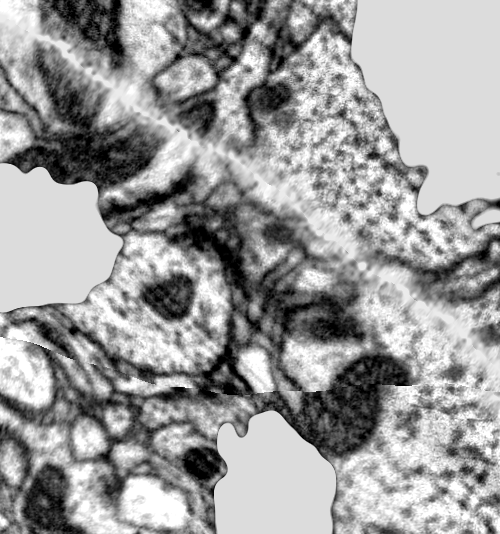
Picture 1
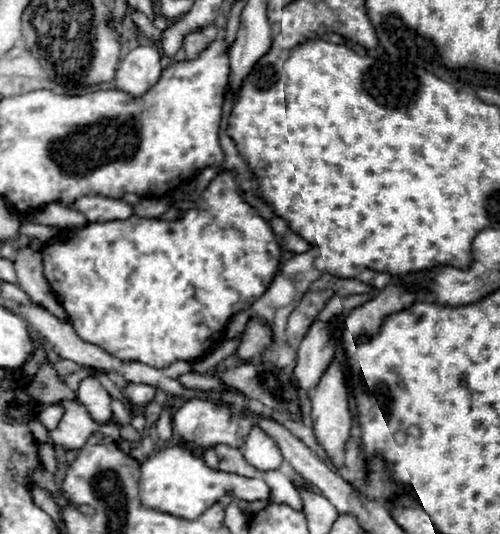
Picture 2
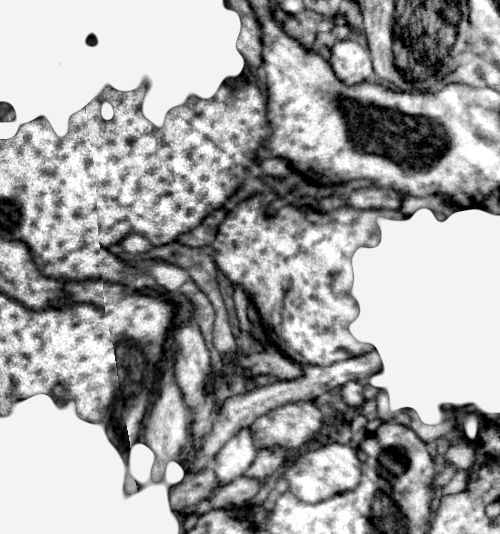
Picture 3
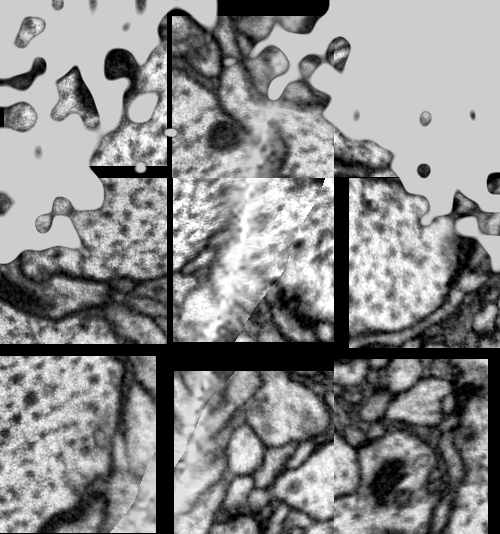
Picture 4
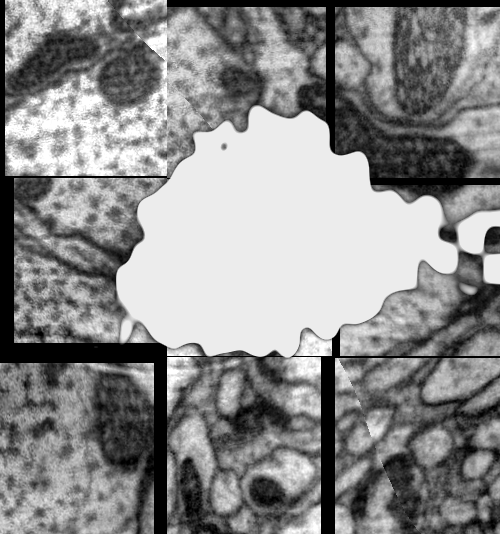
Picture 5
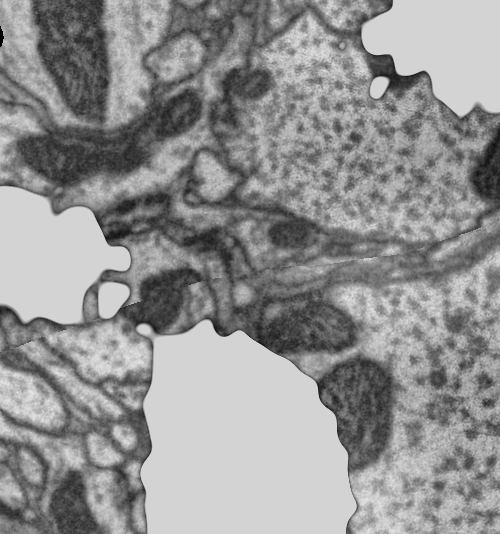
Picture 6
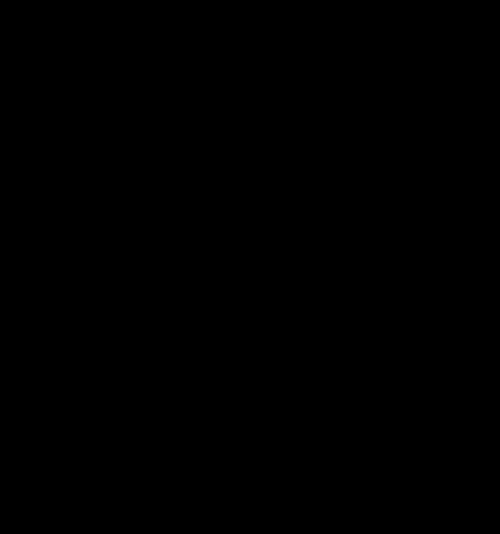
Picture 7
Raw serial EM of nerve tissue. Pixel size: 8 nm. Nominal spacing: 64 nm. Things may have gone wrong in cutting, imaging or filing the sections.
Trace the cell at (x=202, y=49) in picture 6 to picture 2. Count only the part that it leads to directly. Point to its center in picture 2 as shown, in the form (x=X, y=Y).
(x=141, y=69)

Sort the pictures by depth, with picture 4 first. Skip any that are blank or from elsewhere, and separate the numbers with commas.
4, 2, 3, 5, 1, 6

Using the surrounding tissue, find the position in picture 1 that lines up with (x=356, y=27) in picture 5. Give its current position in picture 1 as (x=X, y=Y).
(x=171, y=45)

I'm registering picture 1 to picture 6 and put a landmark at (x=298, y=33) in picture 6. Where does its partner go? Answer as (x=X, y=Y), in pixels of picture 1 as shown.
(x=315, y=45)

